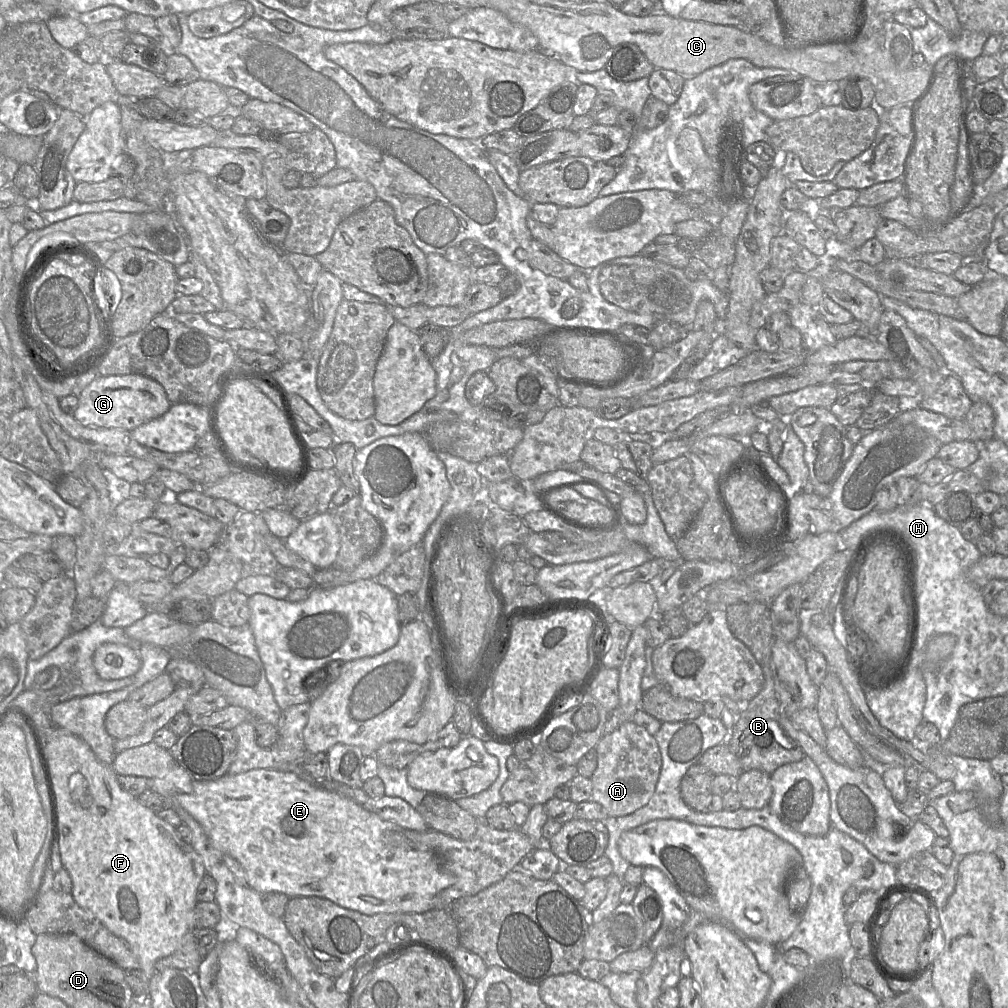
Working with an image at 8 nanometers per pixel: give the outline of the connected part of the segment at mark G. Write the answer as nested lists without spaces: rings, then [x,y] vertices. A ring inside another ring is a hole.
[[[140,374],[99,375],[81,391],[73,417],[84,426],[132,431],[164,415],[170,406],[165,389],[152,378]]]

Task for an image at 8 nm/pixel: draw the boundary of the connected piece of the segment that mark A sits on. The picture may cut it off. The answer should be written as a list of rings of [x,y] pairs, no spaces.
[[[632,720],[604,735],[595,747],[597,767],[591,776],[591,800],[599,803],[607,816],[626,816],[645,806],[654,794],[662,756],[654,736]]]

